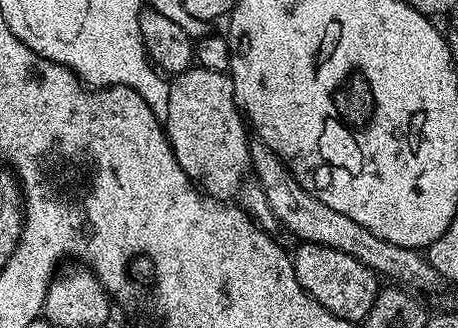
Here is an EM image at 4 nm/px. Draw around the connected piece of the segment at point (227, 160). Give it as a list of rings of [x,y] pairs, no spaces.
[[[200,66],[176,73],[169,80],[167,118],[163,127],[179,166],[183,166],[189,179],[206,196],[229,198],[232,192],[234,195],[240,189],[251,168],[251,136],[243,113],[237,107],[232,76]]]

